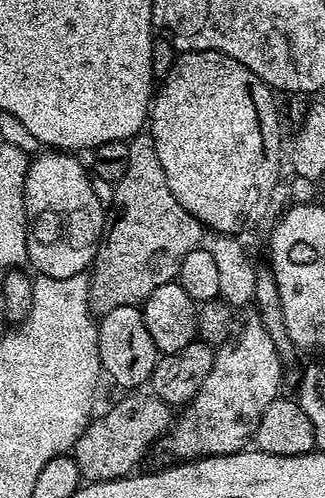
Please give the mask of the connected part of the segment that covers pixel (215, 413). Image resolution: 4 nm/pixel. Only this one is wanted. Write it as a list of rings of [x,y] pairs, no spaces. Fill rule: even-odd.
[[[247,305],[237,312],[234,328],[228,337],[228,341],[224,341],[222,346],[217,348],[214,353],[214,360],[212,361],[212,370],[208,372],[208,378],[205,379],[204,385],[200,385],[200,393],[196,393],[196,397],[191,403],[185,404],[182,416],[173,420],[172,426],[160,440],[160,448],[162,447],[162,455],[166,461],[193,461],[195,459],[205,459],[208,455],[231,455],[237,451],[243,450],[253,440],[256,429],[260,425],[260,417],[264,417],[264,409],[268,409],[268,405],[272,405],[272,401],[279,398],[282,387],[282,366],[284,360],[278,355],[276,345],[272,343],[269,337],[264,322],[261,321],[260,313],[254,305]]]

